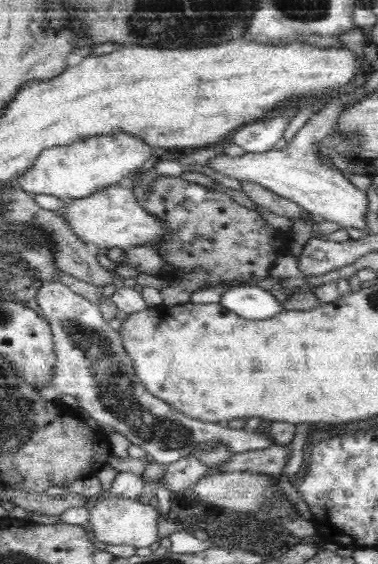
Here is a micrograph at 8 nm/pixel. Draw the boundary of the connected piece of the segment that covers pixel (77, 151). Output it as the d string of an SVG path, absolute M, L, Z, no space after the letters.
M117 134L97 136L69 146L55 146L44 150L31 169L17 179L17 186L29 194L44 193L61 199L81 199L93 195L103 187L125 183L155 152L135 136Z

